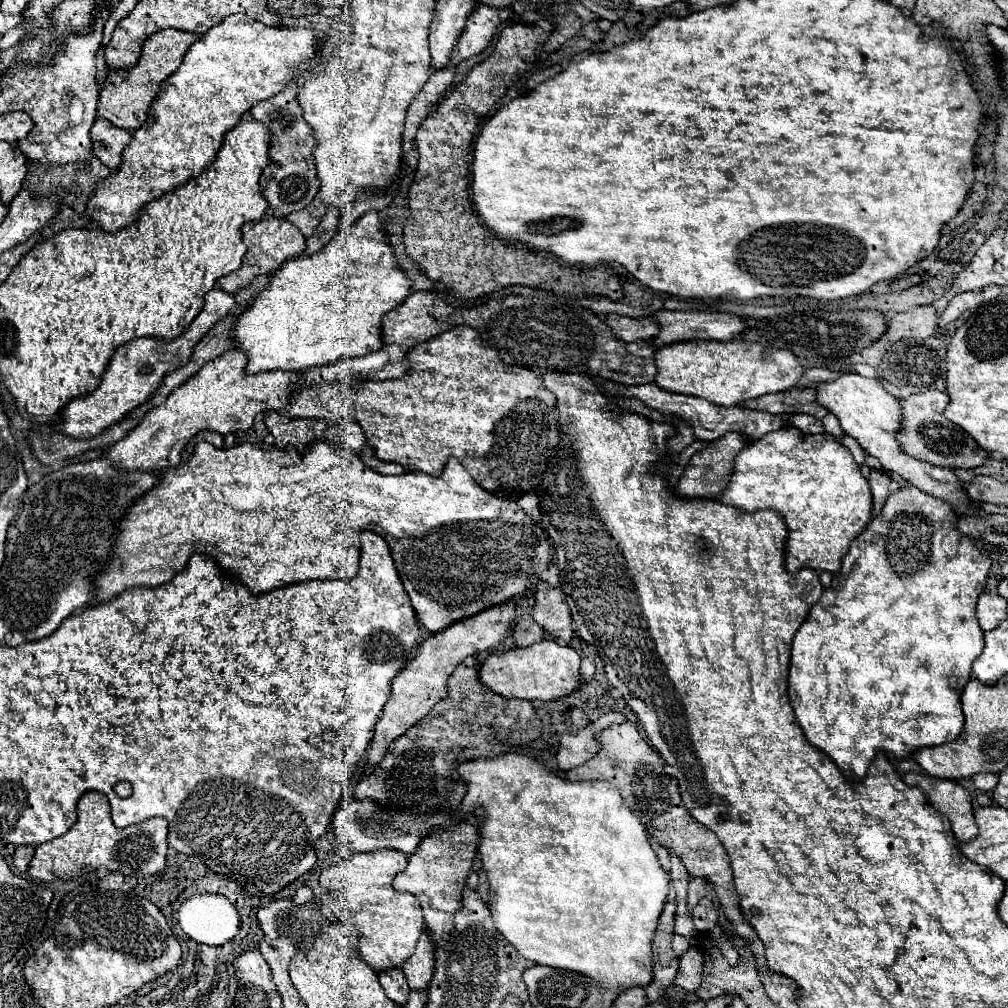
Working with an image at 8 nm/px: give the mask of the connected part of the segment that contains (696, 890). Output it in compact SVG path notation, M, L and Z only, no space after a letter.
M688 878L688 912L694 910L694 906L700 902L700 898L704 898L710 890L710 882L706 882L704 878Z

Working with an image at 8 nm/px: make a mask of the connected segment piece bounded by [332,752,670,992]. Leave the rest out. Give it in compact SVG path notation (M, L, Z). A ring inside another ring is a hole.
M508 752L504 756L498 756L494 760L474 760L470 764L460 764L458 768L462 780L468 780L468 794L462 800L462 806L456 808L456 814L452 816L410 816L408 812L382 812L382 808L374 808L374 804L370 804L370 800L354 800L348 802L344 806L340 806L332 818L332 828L336 832L336 836L340 838L342 846L348 852L370 852L370 850L378 850L378 848L394 848L400 850L404 854L414 852L420 836L424 836L428 830L432 828L448 828L454 820L462 820L466 816L472 816L474 810L478 806L482 806L486 810L486 820L482 824L482 842L480 842L480 854L482 854L482 864L488 872L488 880L490 880L490 902L488 908L492 912L494 924L496 928L502 932L502 936L516 948L516 952L520 956L524 956L526 960L532 960L536 964L544 964L544 966L552 966L552 968L560 968L560 970L572 970L572 972L580 972L586 978L592 978L600 988L614 988L614 990L628 990L634 986L648 986L652 980L652 938L658 926L658 918L664 910L666 904L666 896L668 896L668 886L670 886L670 874L660 866L656 852L652 850L650 842L648 842L648 832L642 826L642 822L638 820L638 816L634 816L634 812L630 812L630 808L624 804L618 788L614 788L610 782L570 782L560 778L556 772L552 772L550 768L544 768L542 764L538 764L536 760L518 754L518 752Z

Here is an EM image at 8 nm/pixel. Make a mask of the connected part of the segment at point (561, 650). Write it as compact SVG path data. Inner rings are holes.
M540 640L526 648L512 648L502 654L490 654L478 670L478 680L492 692L504 698L524 698L524 700L558 700L568 696L580 686L580 654L570 646L560 646L554 640Z

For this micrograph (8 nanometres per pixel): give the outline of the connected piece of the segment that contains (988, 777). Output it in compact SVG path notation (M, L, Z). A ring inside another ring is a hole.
M978 774L978 776L972 778L972 782L974 782L974 786L976 786L978 790L982 790L982 792L990 792L990 790L996 788L998 778L996 778L996 774Z

